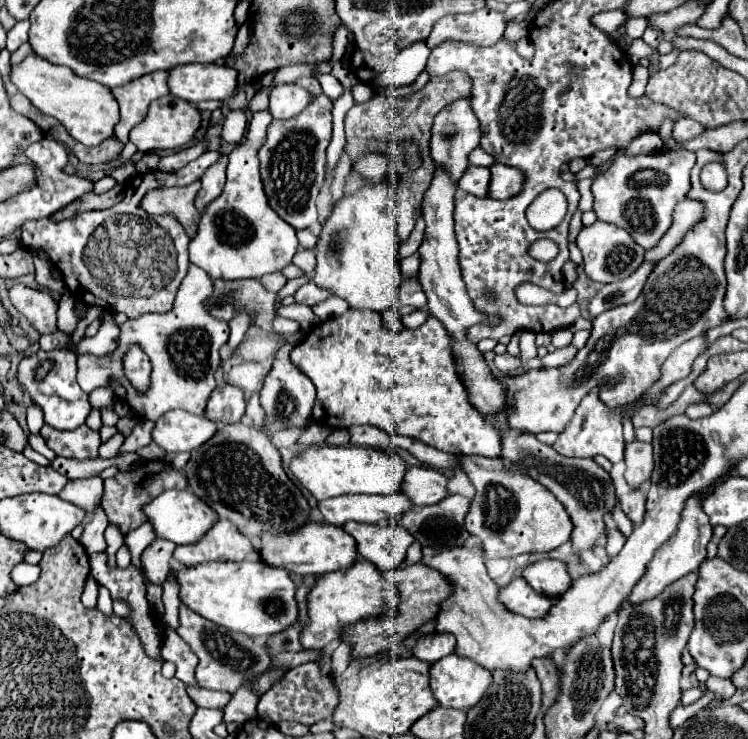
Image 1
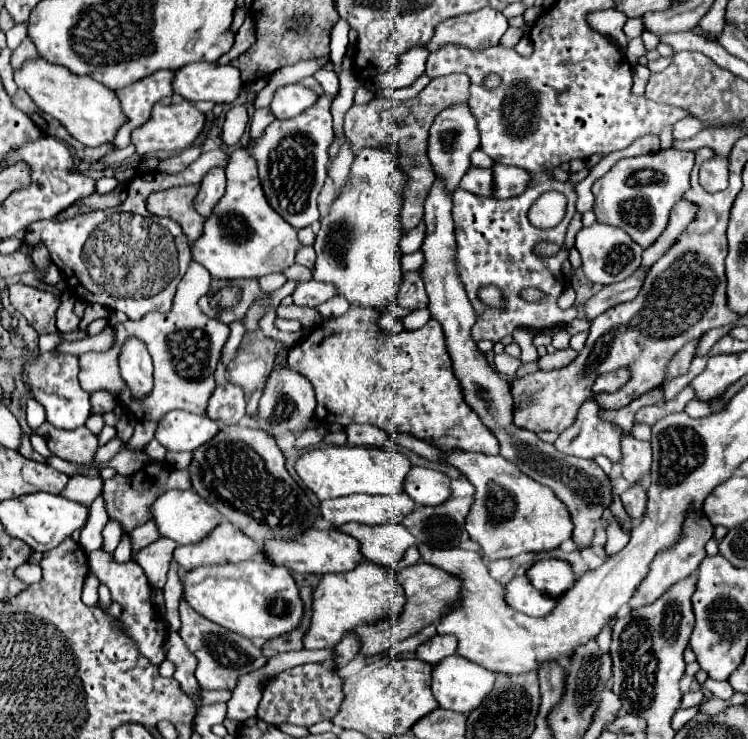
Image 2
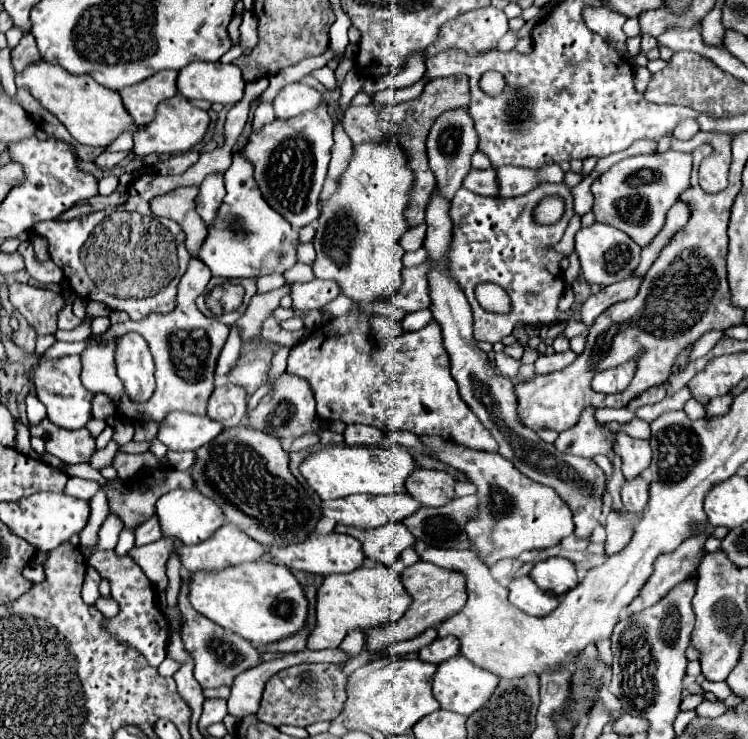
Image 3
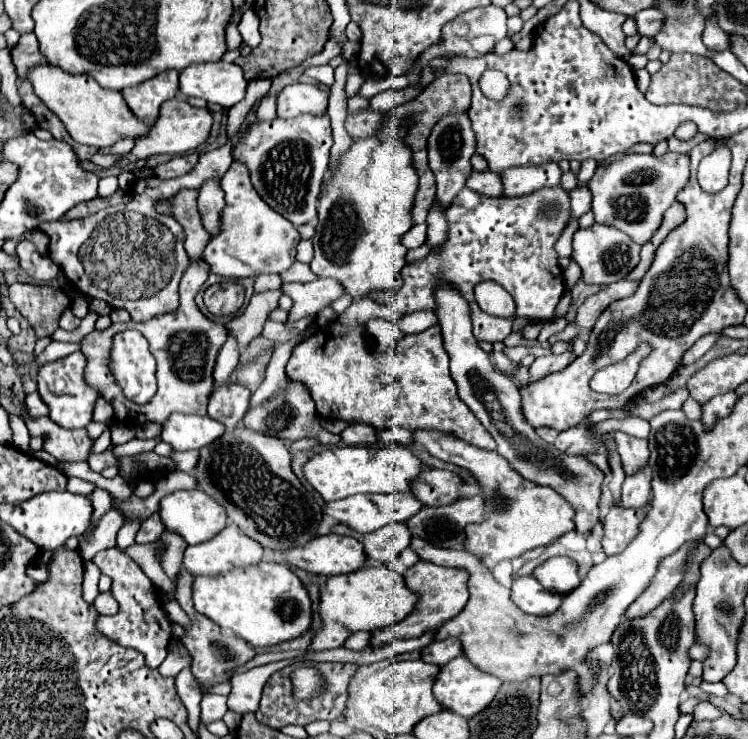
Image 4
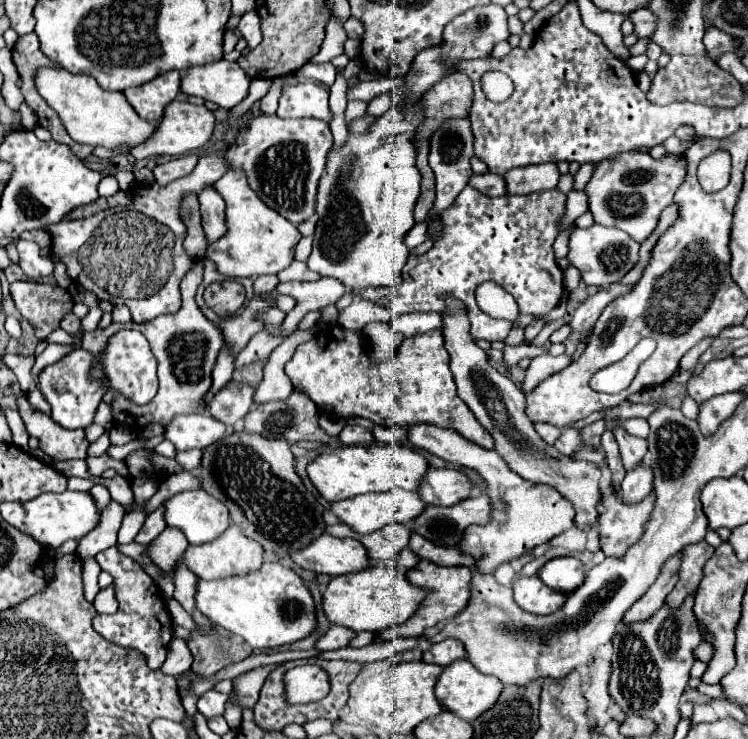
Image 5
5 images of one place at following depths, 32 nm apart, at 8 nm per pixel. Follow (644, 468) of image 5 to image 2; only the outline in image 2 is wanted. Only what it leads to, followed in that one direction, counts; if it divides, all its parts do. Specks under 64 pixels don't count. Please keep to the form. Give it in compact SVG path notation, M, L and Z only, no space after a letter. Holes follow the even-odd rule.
M640 484L630 486L620 498L622 498L626 514L632 520L640 520L640 516L644 516L644 510L646 510L646 490Z

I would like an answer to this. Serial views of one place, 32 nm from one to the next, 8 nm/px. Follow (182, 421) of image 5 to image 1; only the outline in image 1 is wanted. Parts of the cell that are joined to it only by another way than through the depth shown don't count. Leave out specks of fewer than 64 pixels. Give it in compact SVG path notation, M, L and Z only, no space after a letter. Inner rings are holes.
M172 410L156 422L152 430L152 440L166 452L190 452L210 440L214 432L216 424L206 416Z

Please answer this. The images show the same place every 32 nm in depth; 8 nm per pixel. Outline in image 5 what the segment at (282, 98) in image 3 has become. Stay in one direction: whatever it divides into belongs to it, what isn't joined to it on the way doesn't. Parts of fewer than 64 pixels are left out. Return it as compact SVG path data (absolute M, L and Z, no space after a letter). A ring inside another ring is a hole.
M314 82L292 84L284 88L278 102L278 116L280 118L314 116L330 122L332 114L328 110L328 90L320 88Z

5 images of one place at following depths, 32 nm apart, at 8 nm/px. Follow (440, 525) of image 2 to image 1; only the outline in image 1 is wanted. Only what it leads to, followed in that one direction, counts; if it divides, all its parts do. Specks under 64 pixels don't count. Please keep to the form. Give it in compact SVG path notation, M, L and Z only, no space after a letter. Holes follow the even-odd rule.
M450 494L442 502L432 504L432 506L412 506L412 512L404 512L404 516L398 520L400 526L408 528L412 536L422 544L422 546L432 546L436 550L448 550L456 546L464 546L468 532L464 528L464 516L468 512L470 500L460 496L460 494Z

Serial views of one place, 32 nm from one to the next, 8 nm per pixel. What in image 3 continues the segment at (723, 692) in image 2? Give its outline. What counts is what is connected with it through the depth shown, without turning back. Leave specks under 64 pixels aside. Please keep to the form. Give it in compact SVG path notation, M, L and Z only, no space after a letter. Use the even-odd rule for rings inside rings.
M710 680L702 682L702 690L704 692L712 692L718 700L726 700L732 694L732 690L728 690L728 684L724 684L724 682L710 682Z

